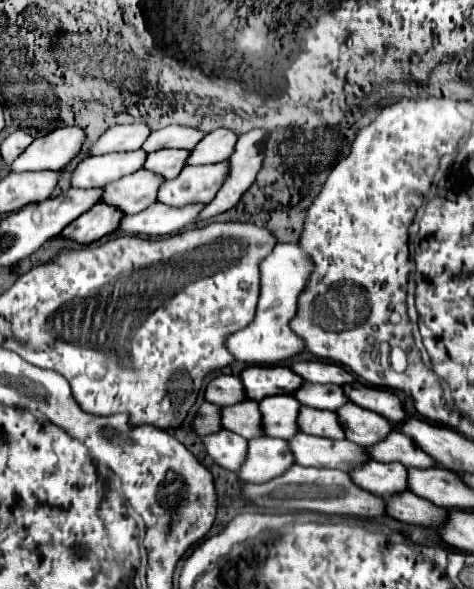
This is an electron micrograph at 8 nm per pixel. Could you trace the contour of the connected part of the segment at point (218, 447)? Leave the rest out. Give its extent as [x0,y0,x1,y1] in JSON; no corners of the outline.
[200,430,246,470]

